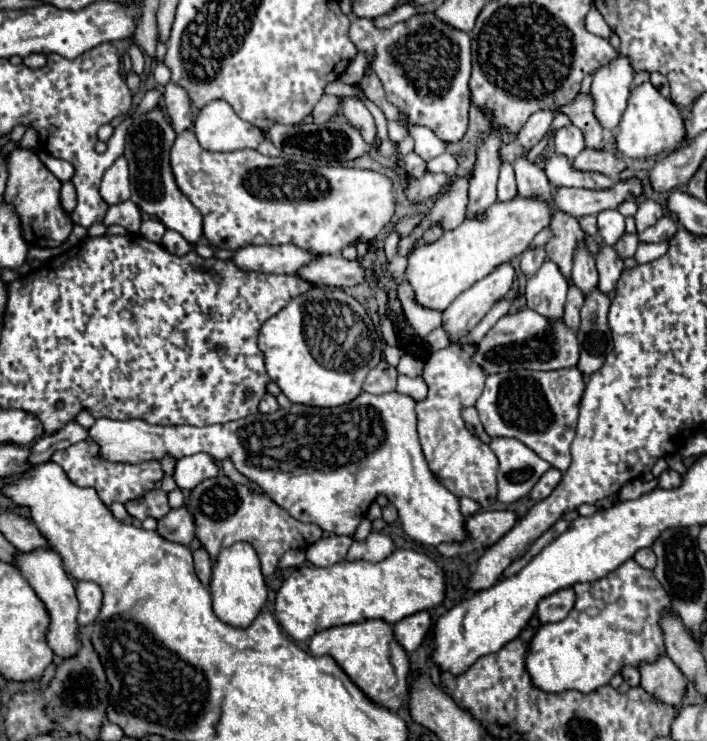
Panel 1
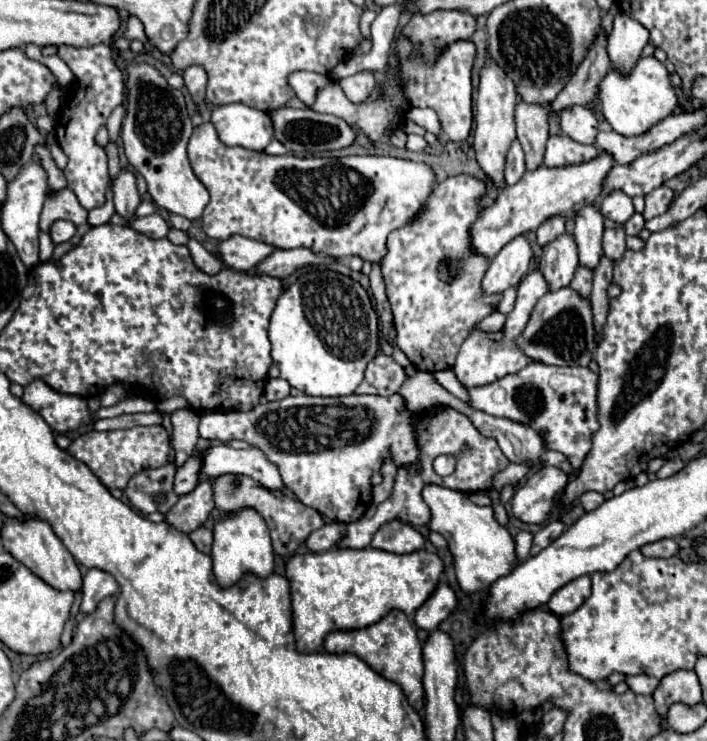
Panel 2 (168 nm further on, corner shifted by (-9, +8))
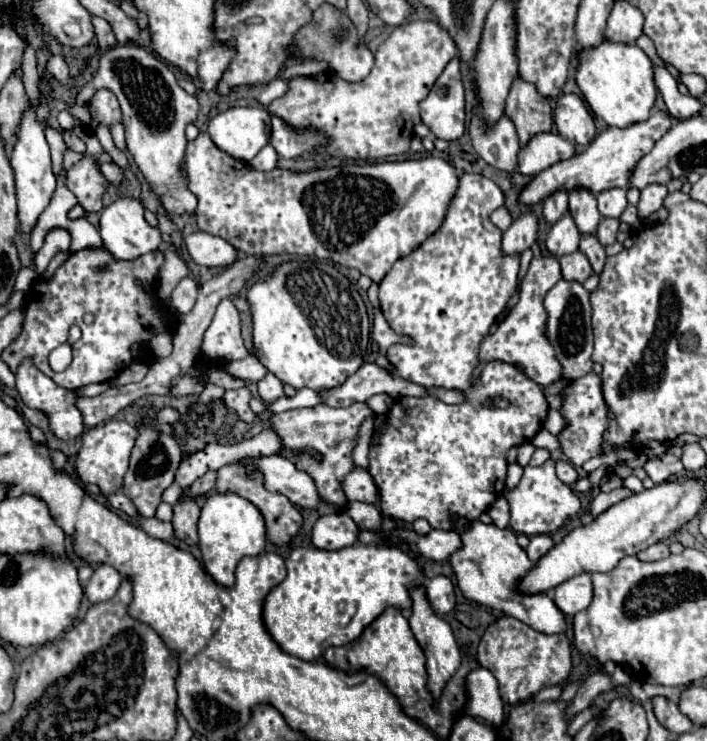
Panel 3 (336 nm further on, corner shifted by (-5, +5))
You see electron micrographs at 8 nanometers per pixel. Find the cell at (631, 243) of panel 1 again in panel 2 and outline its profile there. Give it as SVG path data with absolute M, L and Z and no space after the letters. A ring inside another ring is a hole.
M635 212L635 214L625 222L625 232L627 232L629 236L637 236L637 234L643 230L643 224L645 224L643 216Z

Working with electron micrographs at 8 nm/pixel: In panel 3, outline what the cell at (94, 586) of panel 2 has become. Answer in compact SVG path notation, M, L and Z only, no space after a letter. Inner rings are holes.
M99 565L87 587L85 587L85 595L89 599L89 603L101 603L101 601L107 601L115 595L115 591L119 589L123 577L111 567L111 565Z

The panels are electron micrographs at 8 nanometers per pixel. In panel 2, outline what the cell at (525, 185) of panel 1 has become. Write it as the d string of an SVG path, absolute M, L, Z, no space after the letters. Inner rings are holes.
M519 102L515 108L517 140L523 146L527 170L543 164L543 148L549 138L549 106Z

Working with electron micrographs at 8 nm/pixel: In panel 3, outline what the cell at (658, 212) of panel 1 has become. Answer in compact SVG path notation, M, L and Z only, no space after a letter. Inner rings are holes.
M647 185L641 191L641 199L637 203L639 217L647 219L651 213L655 213L663 205L665 197L667 197L667 187L665 185Z

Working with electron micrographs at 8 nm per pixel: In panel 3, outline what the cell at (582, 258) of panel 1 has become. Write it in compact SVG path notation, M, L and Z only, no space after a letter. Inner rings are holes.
M587 189L569 193L569 213L581 235L595 235L601 215L597 211L597 199Z

